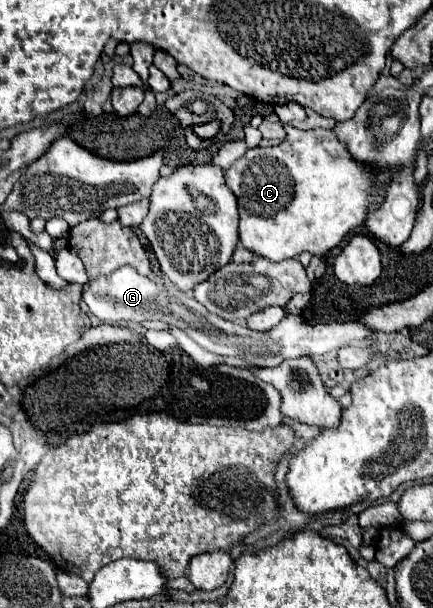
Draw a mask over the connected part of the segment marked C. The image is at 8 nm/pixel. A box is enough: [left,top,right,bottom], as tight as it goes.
[226,124,394,260]

